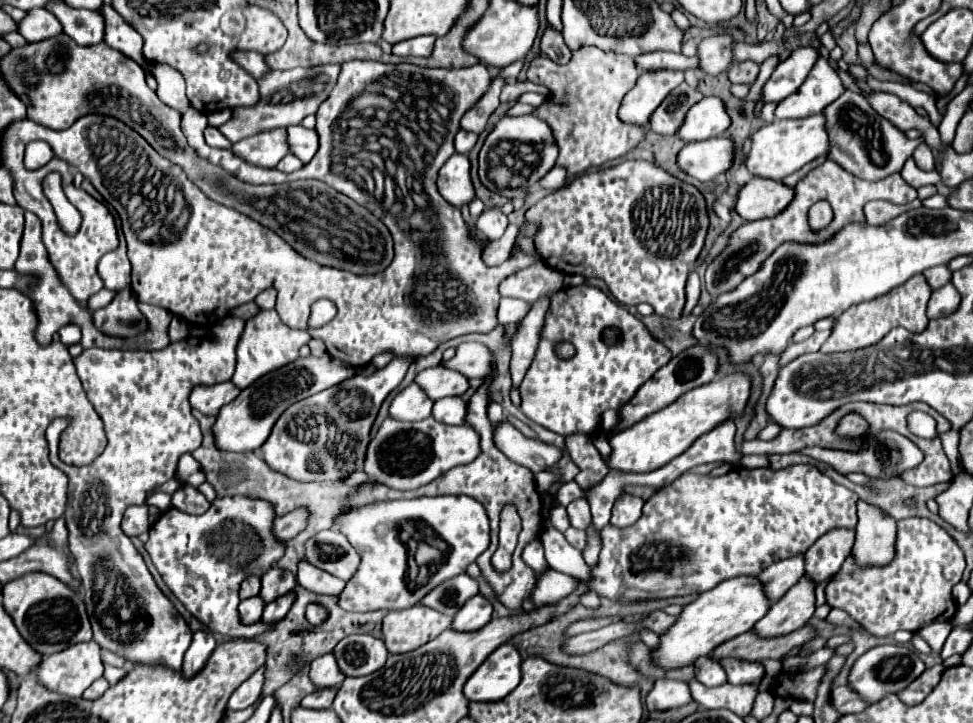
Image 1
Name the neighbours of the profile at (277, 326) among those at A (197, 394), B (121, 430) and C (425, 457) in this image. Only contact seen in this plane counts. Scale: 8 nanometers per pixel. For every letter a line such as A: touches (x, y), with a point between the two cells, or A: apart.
A: touches (235, 384)
B: touches (235, 350)
C: apart

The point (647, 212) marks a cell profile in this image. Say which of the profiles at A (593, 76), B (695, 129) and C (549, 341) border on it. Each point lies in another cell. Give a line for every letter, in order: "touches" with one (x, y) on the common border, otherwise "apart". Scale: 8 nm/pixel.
A: touches (584, 172)
B: apart
C: touches (620, 303)

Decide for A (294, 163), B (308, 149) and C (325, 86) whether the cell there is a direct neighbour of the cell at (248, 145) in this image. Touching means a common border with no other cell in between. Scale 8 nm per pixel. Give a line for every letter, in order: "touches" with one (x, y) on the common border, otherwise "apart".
A: touches (281, 159)
B: touches (286, 140)
C: touches (258, 132)

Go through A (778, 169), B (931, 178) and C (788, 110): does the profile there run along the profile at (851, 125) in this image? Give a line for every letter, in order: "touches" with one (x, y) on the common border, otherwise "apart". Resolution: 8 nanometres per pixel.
A: touches (826, 133)
B: touches (904, 162)
C: touches (833, 101)

